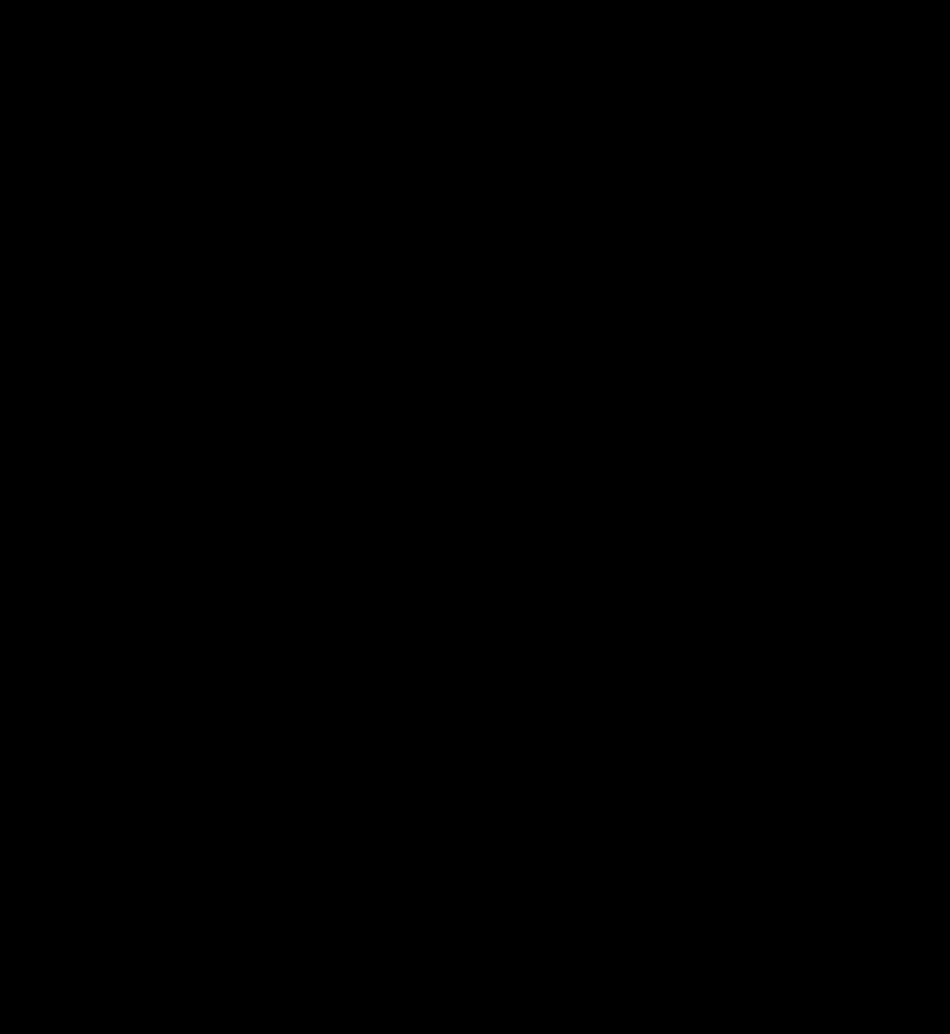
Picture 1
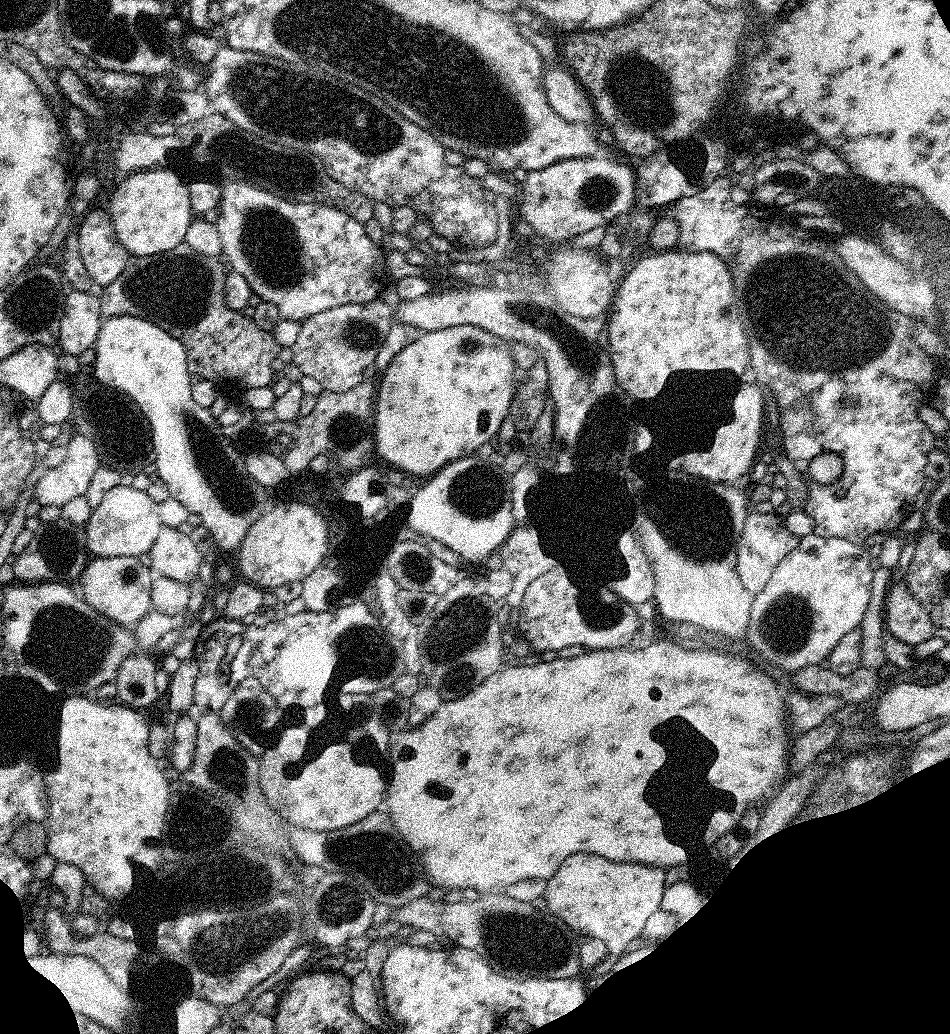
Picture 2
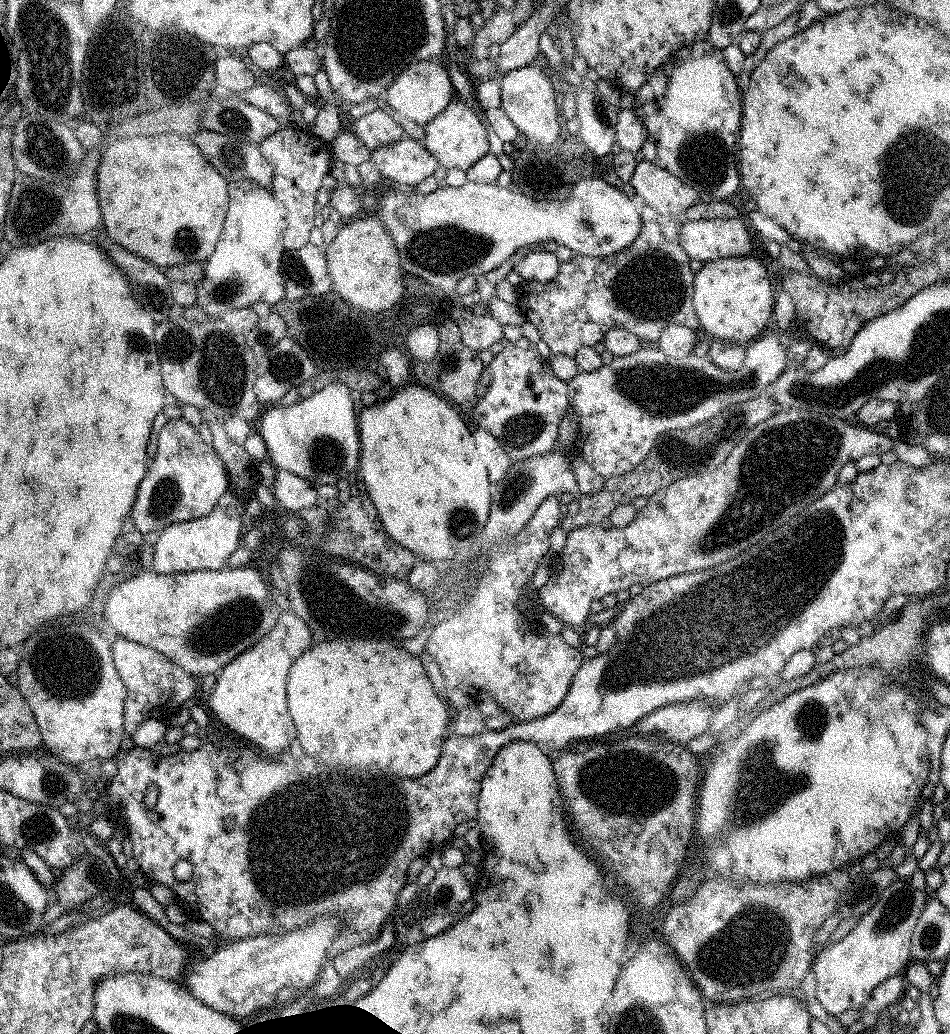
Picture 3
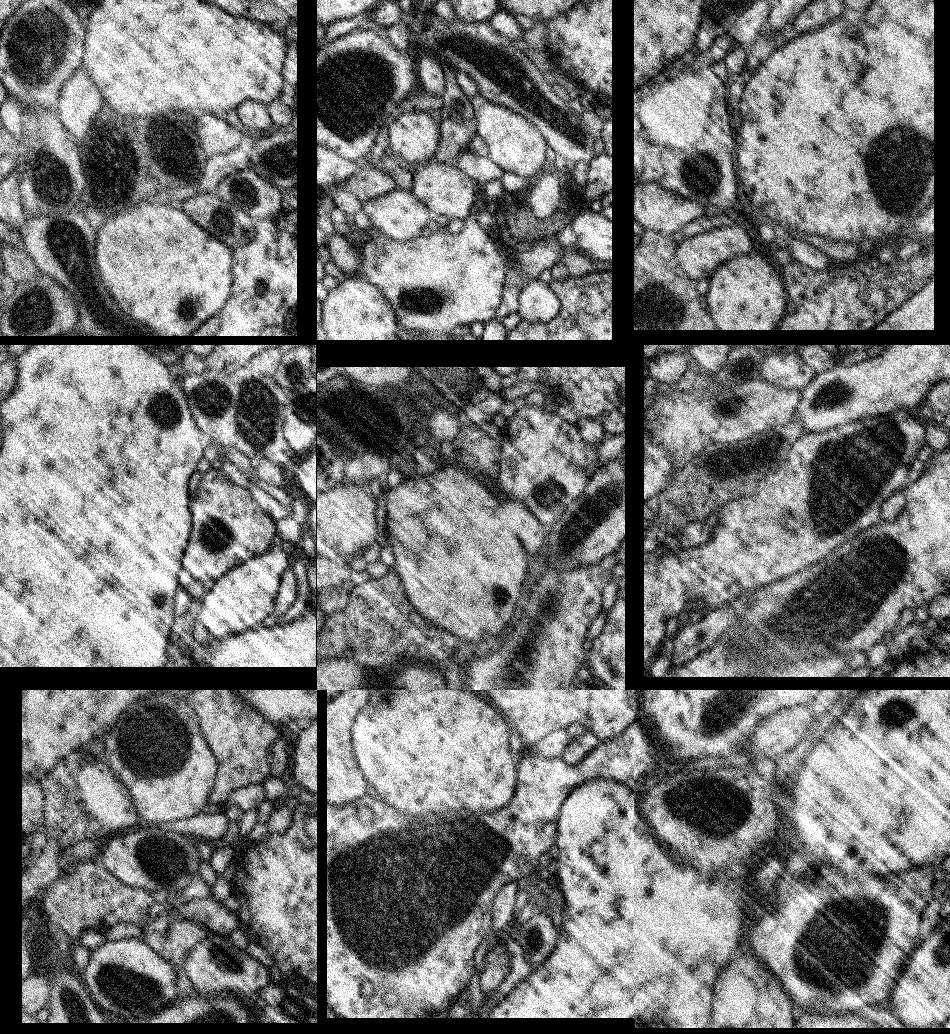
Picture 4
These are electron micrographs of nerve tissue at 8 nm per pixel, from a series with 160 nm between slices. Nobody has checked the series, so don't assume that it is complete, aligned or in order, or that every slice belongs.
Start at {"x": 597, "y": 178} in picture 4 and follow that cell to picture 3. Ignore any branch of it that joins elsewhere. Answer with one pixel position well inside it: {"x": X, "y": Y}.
{"x": 631, "y": 135}

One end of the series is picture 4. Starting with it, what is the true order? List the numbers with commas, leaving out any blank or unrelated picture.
4, 3, 2

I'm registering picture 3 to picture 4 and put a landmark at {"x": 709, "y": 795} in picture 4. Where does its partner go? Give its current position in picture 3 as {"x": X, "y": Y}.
{"x": 641, "y": 772}

